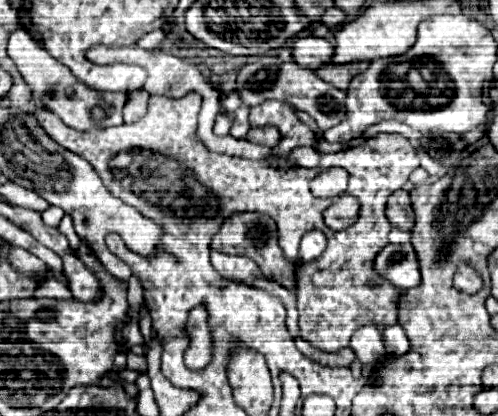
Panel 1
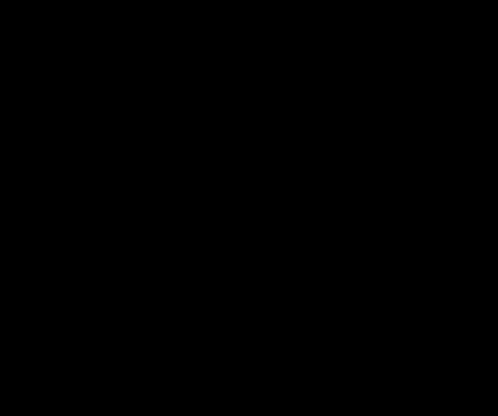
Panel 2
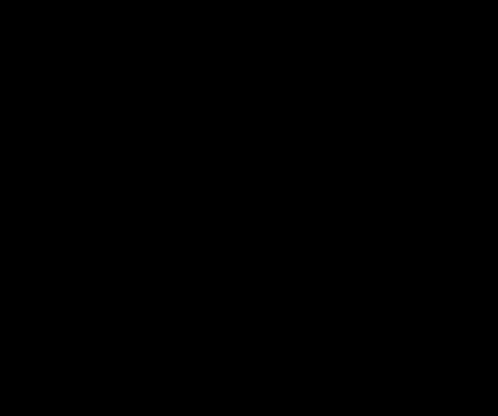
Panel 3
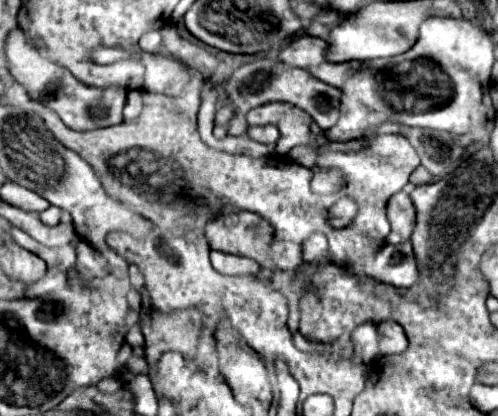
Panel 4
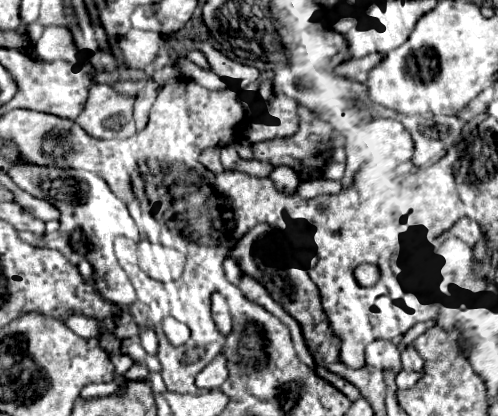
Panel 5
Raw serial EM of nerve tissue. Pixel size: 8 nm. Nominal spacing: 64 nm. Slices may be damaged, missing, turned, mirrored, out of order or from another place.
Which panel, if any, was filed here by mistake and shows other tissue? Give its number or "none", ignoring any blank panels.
none

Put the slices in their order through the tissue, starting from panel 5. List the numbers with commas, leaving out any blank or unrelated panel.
5, 1, 4

